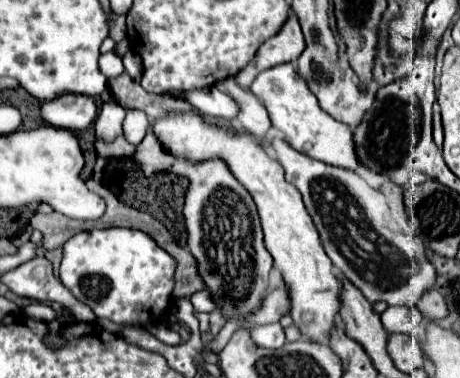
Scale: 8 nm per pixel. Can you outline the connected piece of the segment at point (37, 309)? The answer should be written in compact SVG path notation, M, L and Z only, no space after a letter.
M32 303L28 305L28 315L32 315L34 319L42 319L42 321L54 321L56 311L46 303Z

